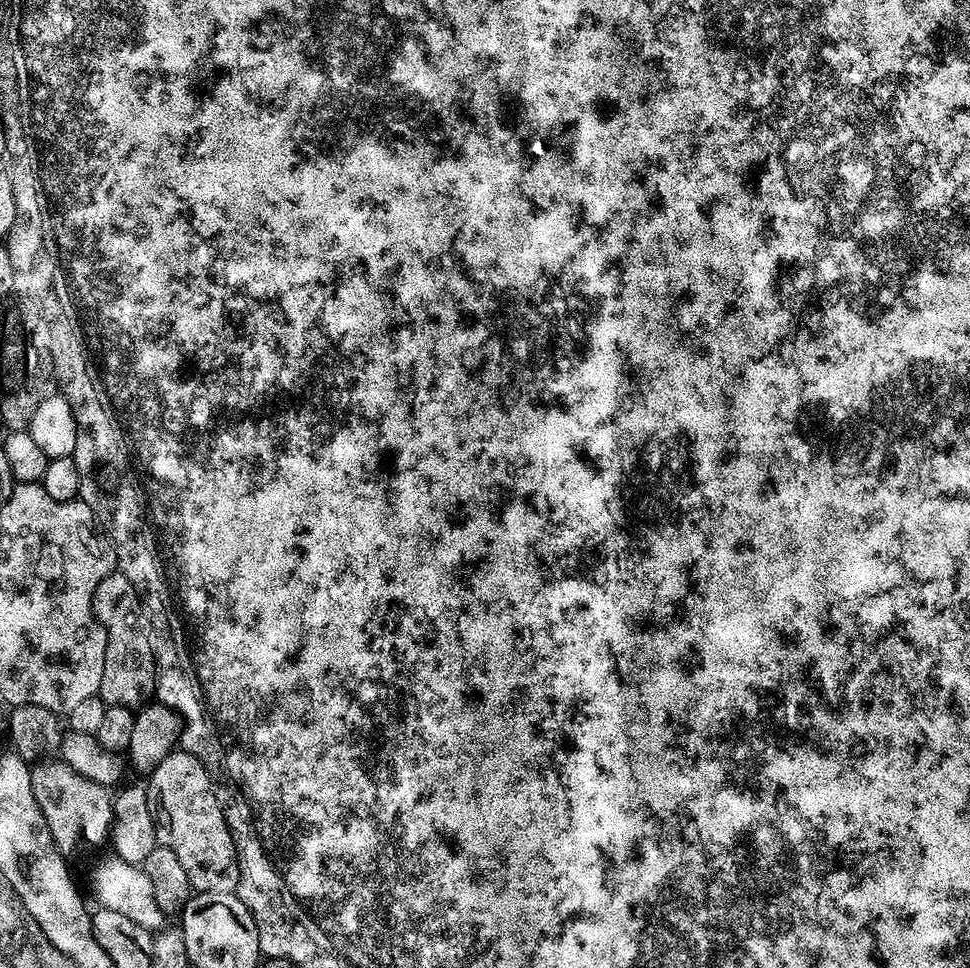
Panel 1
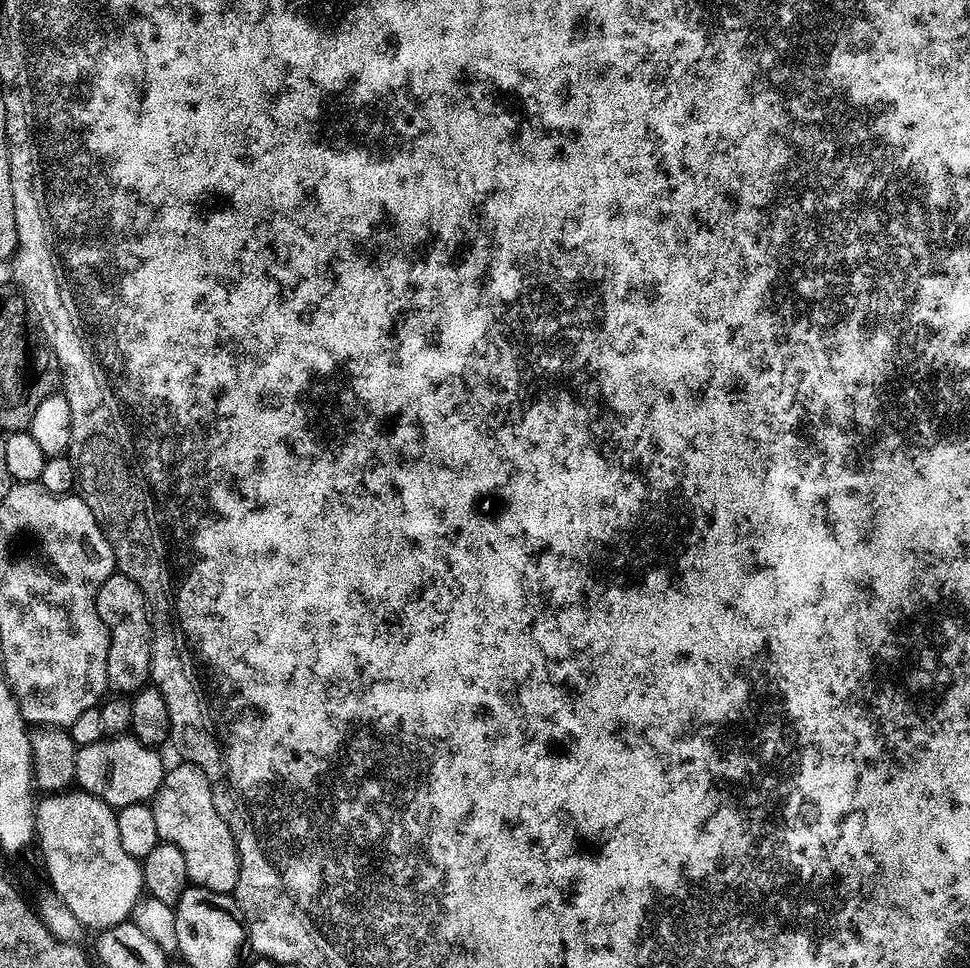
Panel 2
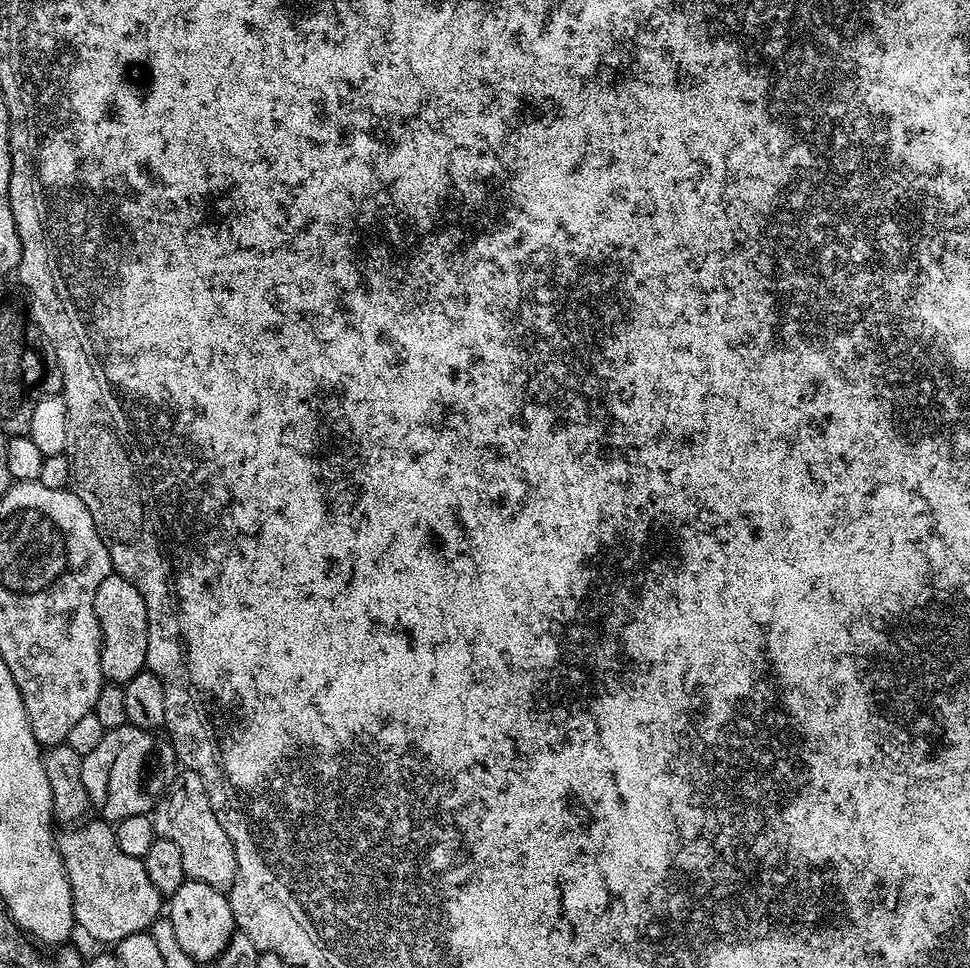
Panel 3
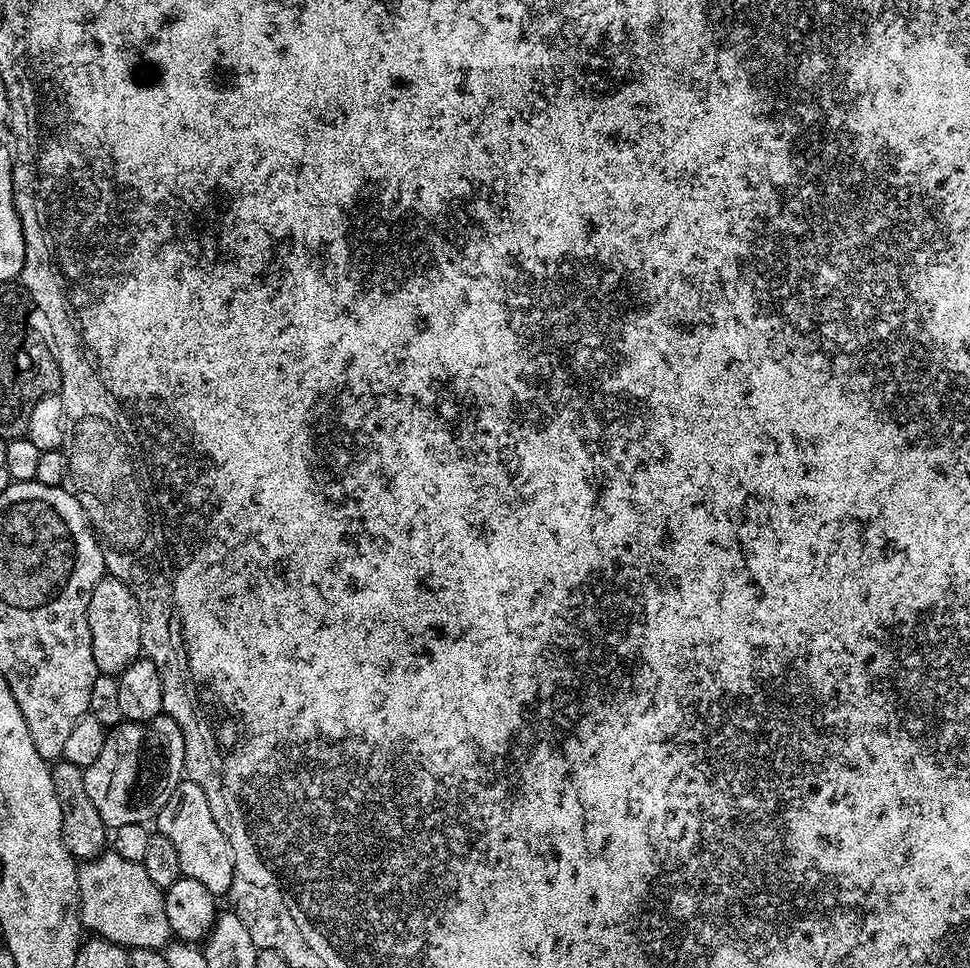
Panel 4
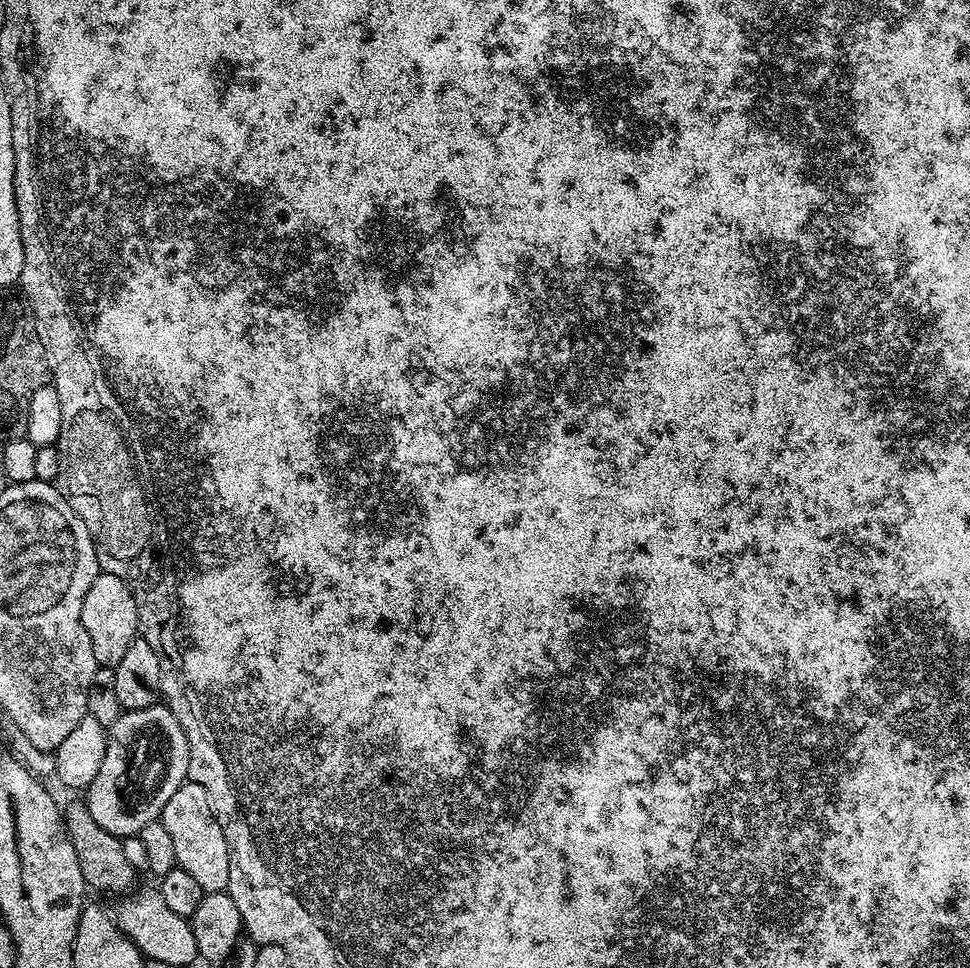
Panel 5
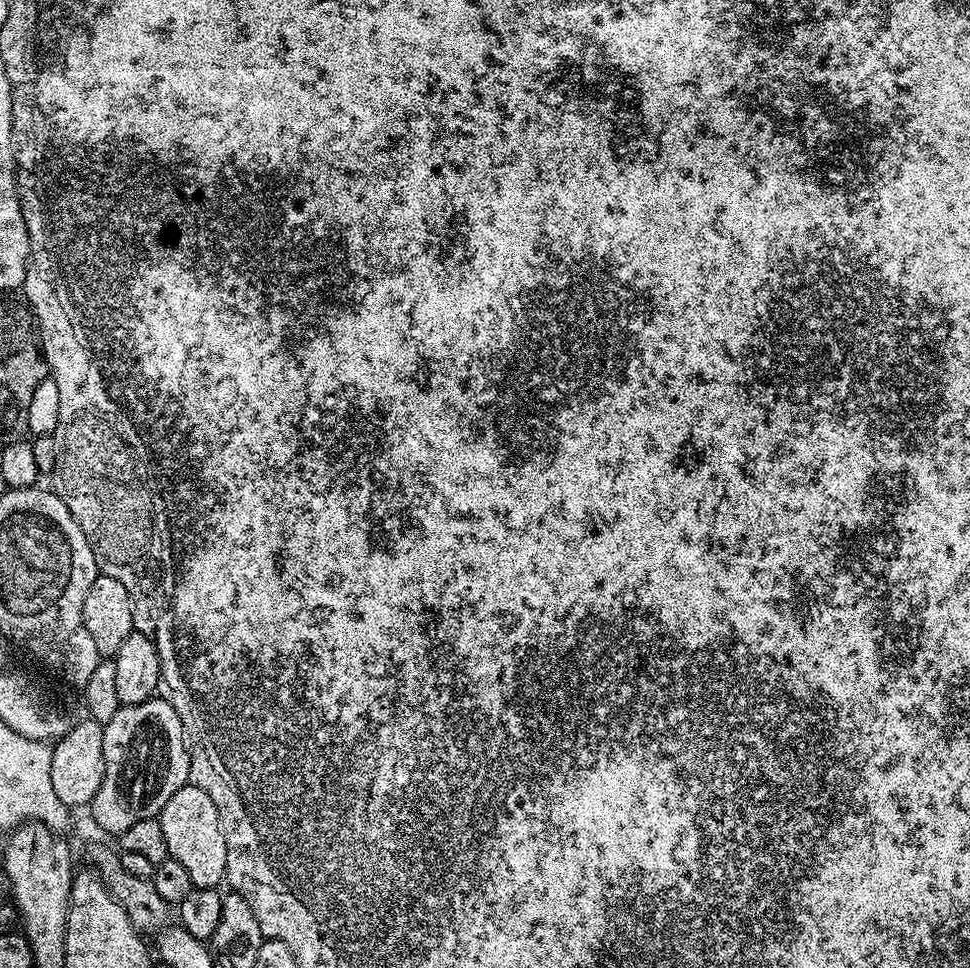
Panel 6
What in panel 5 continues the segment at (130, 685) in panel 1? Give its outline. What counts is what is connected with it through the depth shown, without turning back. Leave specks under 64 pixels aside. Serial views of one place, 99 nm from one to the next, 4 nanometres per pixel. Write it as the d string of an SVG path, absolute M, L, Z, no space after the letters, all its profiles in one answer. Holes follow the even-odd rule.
M101 571L94 578L90 590L86 590L86 602L82 602L82 626L86 626L86 634L90 634L90 646L94 646L94 658L101 668L115 668L122 662L126 650L138 638L140 619L136 609L136 593L128 589L114 574Z

